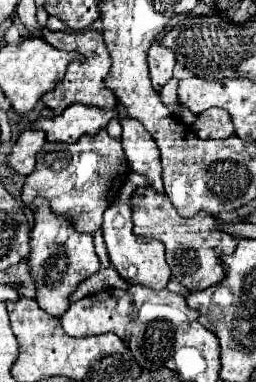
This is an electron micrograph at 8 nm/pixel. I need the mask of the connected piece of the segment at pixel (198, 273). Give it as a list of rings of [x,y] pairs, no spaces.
[[[149,186],[135,190],[135,194],[131,196],[131,210],[133,210],[133,232],[143,238],[161,240],[165,244],[167,264],[169,264],[173,276],[185,288],[189,288],[191,292],[197,292],[197,290],[215,286],[223,280],[225,270],[223,270],[219,256],[233,252],[237,246],[237,238],[227,234],[215,216],[201,210],[191,220],[183,218],[177,214],[177,210],[171,204],[167,194],[153,192],[153,188],[149,188]]]

